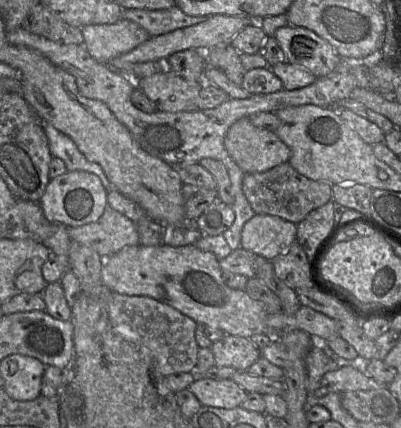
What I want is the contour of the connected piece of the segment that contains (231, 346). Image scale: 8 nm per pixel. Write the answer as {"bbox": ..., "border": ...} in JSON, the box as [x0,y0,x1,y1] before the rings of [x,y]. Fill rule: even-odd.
{"bbox":[210,335,261,372],"border":[[[225,335],[213,342],[210,350],[215,367],[232,367],[236,372],[246,372],[261,356],[248,338]]]}

